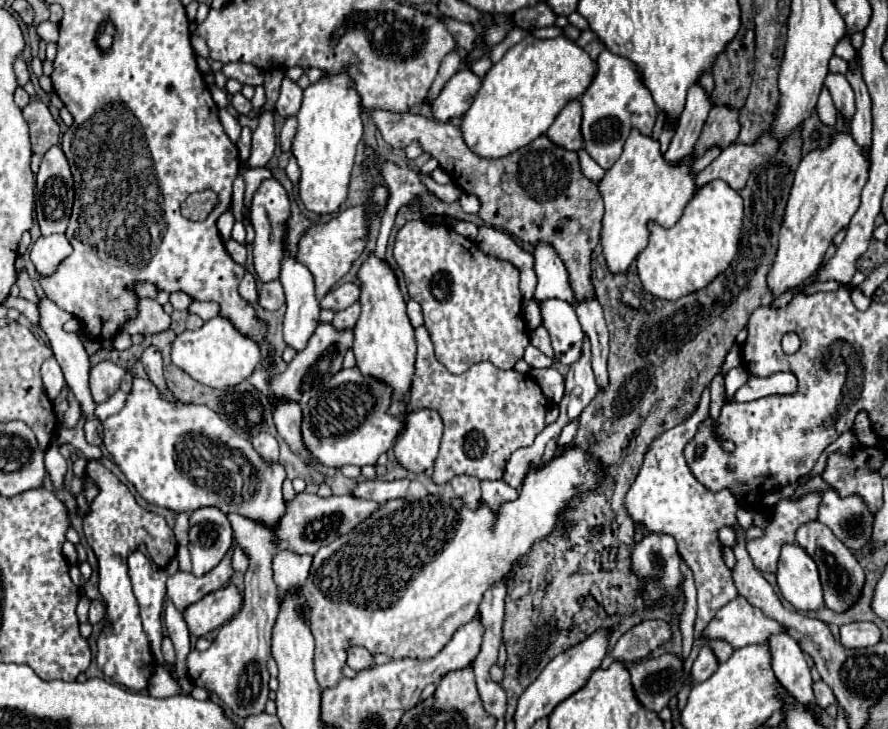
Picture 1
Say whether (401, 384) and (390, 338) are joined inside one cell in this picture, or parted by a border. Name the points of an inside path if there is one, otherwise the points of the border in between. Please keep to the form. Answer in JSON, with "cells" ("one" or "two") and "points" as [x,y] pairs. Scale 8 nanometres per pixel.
{"cells":"one","points":[[401,378]]}

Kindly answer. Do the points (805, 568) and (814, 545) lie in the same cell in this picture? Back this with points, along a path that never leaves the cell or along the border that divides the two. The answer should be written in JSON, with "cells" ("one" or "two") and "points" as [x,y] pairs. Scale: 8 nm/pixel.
{"cells":"two","points":[[796,544],[803,548],[804,552],[817,564],[823,590],[824,606]]}

